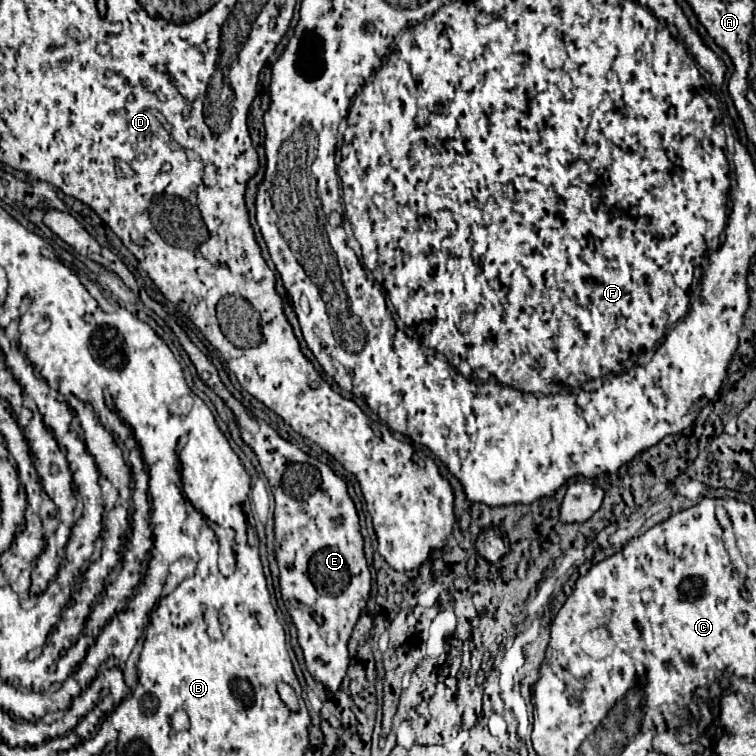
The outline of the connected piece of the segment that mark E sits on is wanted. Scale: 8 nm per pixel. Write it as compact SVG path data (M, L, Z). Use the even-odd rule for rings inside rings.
M48 210L44 216L44 224L66 244L70 244L78 254L88 256L90 260L102 264L104 268L112 268L124 284L139 296L144 305L166 322L178 338L184 352L188 354L188 358L192 360L192 364L196 366L196 372L202 378L202 382L210 386L224 400L224 404L234 412L236 424L240 428L240 436L256 454L276 500L274 554L280 572L278 574L280 594L284 596L286 610L298 630L298 644L302 646L306 668L316 682L324 684L328 692L336 692L348 668L348 650L346 650L348 638L370 596L370 570L362 550L358 514L352 498L348 496L346 482L338 478L324 462L304 454L294 444L276 436L276 432L266 422L256 420L226 390L214 364L190 342L187 334L163 307L139 286L133 274L126 270L122 260L110 250L102 248L70 214L60 210ZM310 558L312 558L312 572L310 572Z

